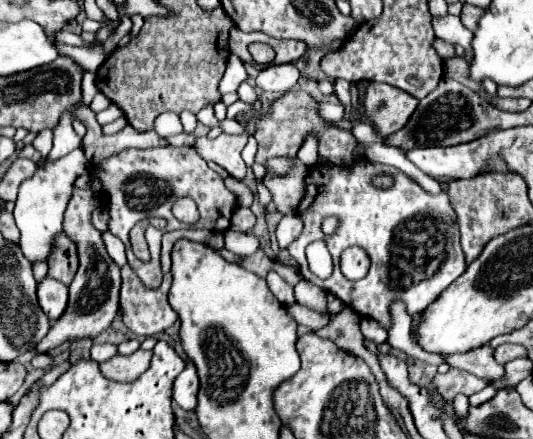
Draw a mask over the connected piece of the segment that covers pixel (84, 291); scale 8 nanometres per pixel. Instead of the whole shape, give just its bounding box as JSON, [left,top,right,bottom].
[36,186,120,352]

